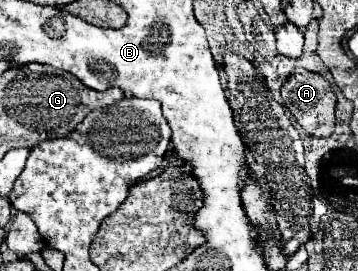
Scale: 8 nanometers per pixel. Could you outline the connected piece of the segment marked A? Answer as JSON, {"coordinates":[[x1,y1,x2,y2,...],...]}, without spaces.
{"coordinates":[[296,67,282,87,282,99,284,99,284,105,288,107,288,111,292,113,292,117,296,119,296,123,308,135,314,135,314,137,330,137,332,135,336,95,334,95,330,83,322,75,306,71,302,67]]}

